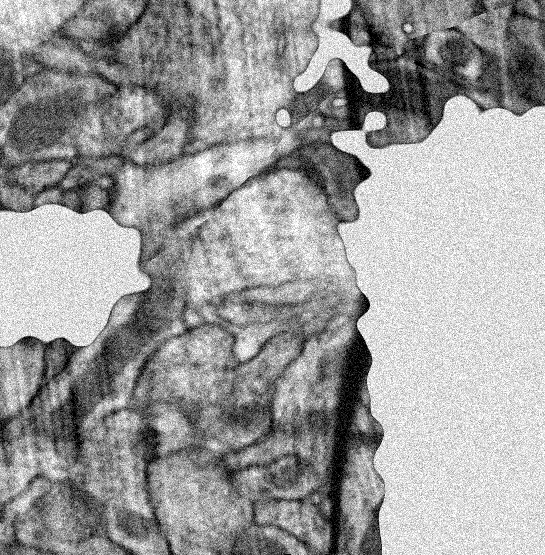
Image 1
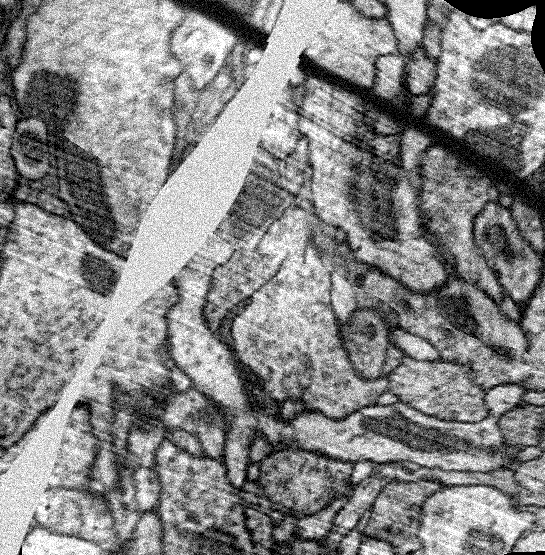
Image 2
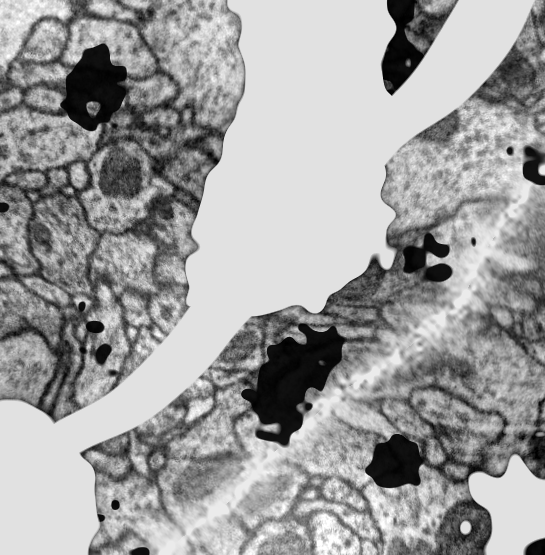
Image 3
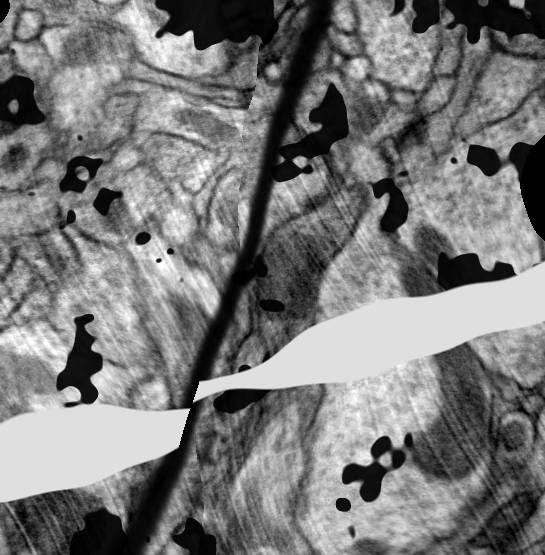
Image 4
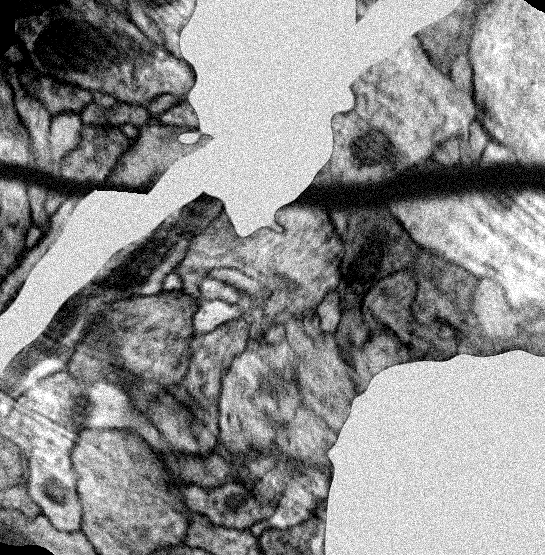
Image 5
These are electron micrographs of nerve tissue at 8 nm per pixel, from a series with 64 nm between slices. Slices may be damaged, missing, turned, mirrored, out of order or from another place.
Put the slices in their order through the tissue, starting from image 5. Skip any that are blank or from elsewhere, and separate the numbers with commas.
5, 1, 2, 4, 3

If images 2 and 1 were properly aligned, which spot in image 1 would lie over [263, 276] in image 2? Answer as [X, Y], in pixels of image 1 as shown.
[344, 208]

